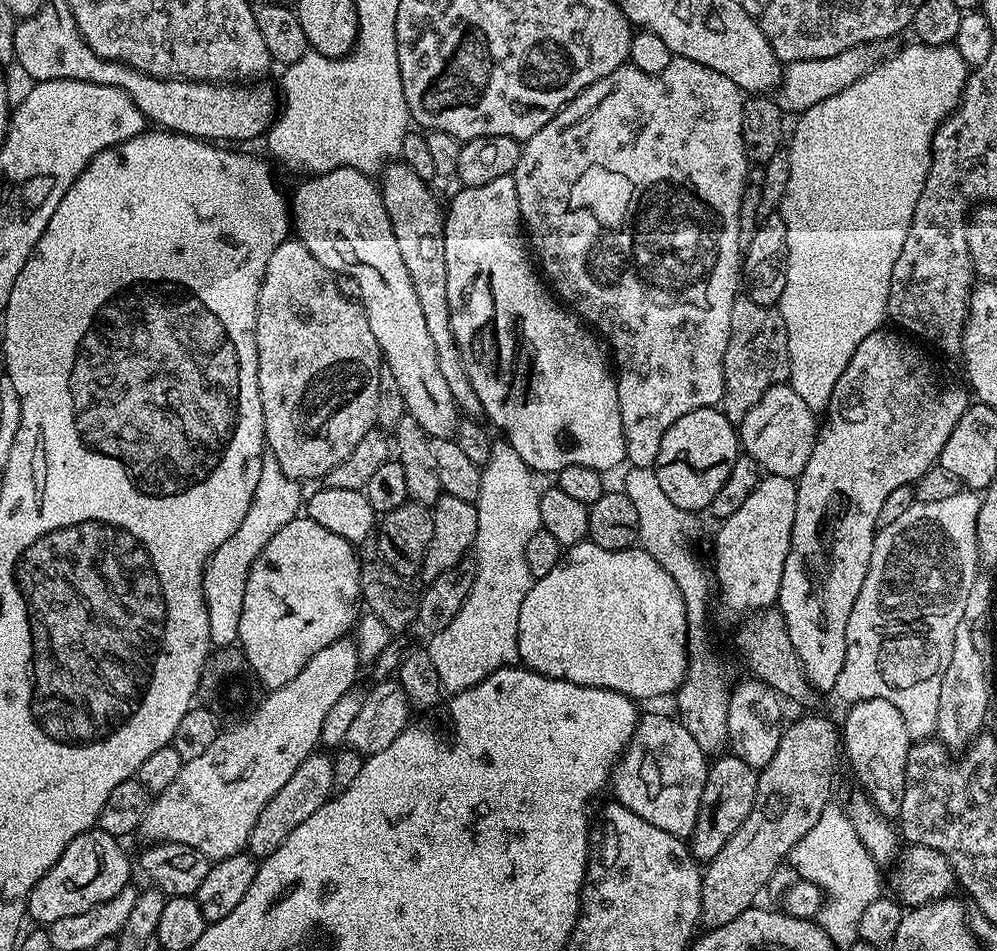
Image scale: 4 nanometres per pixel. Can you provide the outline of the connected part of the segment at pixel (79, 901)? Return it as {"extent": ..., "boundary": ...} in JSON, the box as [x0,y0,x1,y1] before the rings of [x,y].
{"extent":[27,827,132,926],"boundary":[[[100,827],[91,828],[88,832],[83,832],[82,834],[78,834],[78,838],[74,838],[74,842],[70,842],[66,846],[66,850],[62,850],[62,858],[58,858],[58,862],[54,862],[54,866],[50,866],[50,870],[46,870],[44,872],[44,876],[39,880],[38,883],[34,886],[34,890],[28,896],[28,910],[27,915],[29,917],[32,916],[36,919],[35,923],[40,926],[47,926],[53,924],[54,922],[58,922],[58,918],[70,918],[74,914],[82,914],[85,910],[90,910],[90,906],[98,906],[102,902],[110,902],[110,898],[114,898],[122,891],[124,888],[129,887],[130,880],[128,880],[128,875],[131,874],[132,868],[128,865],[128,856],[124,853],[124,848],[119,839],[117,837],[111,836],[110,834],[106,834],[102,831]]]}

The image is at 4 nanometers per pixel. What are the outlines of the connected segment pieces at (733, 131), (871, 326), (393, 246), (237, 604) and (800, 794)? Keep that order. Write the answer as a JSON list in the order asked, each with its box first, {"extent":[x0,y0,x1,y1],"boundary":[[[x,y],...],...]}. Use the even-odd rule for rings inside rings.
[{"extent":[514,56,750,468],"boundary":[[[673,56],[670,66],[666,66],[662,74],[642,74],[642,70],[626,62],[606,74],[606,78],[598,78],[598,82],[582,89],[569,104],[550,118],[550,122],[546,122],[546,126],[542,126],[542,130],[538,130],[538,134],[523,141],[520,149],[514,175],[520,219],[526,229],[527,243],[551,291],[585,325],[595,329],[606,344],[608,339],[610,352],[612,347],[611,355],[618,369],[615,378],[618,410],[622,410],[622,434],[626,438],[626,460],[633,468],[652,468],[655,465],[658,446],[662,446],[662,434],[666,434],[666,430],[674,426],[682,414],[690,414],[690,410],[699,408],[715,408],[724,398],[724,359],[732,333],[730,313],[734,310],[734,302],[742,288],[742,251],[738,244],[739,207],[750,167],[742,142],[745,99],[745,93],[734,82],[730,82],[730,78],[690,58]]]},{"extent":[778,42,969,414],"boundary":[[[911,42],[897,56],[889,60],[881,59],[858,82],[846,86],[838,94],[826,98],[826,102],[818,102],[818,106],[810,106],[799,113],[796,129],[791,129],[790,143],[786,151],[789,156],[790,174],[786,184],[784,200],[781,201],[778,215],[786,222],[786,246],[788,247],[788,265],[786,266],[786,290],[782,290],[782,298],[778,305],[782,314],[782,322],[786,322],[786,338],[788,339],[788,379],[794,394],[810,406],[817,414],[827,409],[830,398],[834,394],[834,386],[838,386],[838,378],[842,378],[842,370],[850,366],[850,358],[854,358],[854,350],[858,345],[870,338],[870,334],[881,331],[888,315],[888,295],[890,294],[890,278],[894,274],[894,262],[898,262],[898,254],[902,254],[902,242],[906,242],[906,230],[910,230],[910,218],[914,214],[914,206],[918,206],[918,194],[922,194],[922,186],[926,182],[926,174],[932,161],[932,135],[936,132],[944,118],[960,104],[960,96],[964,93],[964,84],[968,81],[969,66],[958,54],[955,43],[942,46],[930,46],[919,42]]]},{"extent":[290,168,458,438],"boundary":[[[339,168],[329,172],[317,172],[309,175],[290,196],[290,220],[294,225],[295,239],[305,244],[306,250],[322,262],[334,274],[350,274],[362,290],[359,303],[368,315],[370,330],[380,347],[383,363],[394,374],[400,393],[404,399],[407,415],[414,417],[418,426],[430,438],[448,438],[456,431],[458,409],[450,394],[450,386],[442,379],[442,370],[438,370],[438,358],[434,354],[434,342],[418,303],[418,294],[414,292],[414,282],[410,282],[410,273],[402,263],[402,254],[398,250],[398,238],[390,226],[386,206],[380,197],[377,181],[369,173],[353,168]]]},{"extent":[204,454,302,648],"boundary":[[[270,454],[265,455],[262,462],[262,474],[258,478],[258,490],[254,490],[254,498],[250,502],[250,510],[246,510],[246,518],[242,518],[242,526],[214,550],[214,554],[204,567],[204,601],[210,618],[210,638],[216,648],[227,648],[237,643],[242,622],[242,598],[246,598],[246,578],[250,574],[250,566],[254,566],[254,558],[266,550],[266,542],[286,526],[286,522],[297,519],[302,512],[301,485],[282,474],[282,466]]]},{"extent":[700,714,842,930],"boundary":[[[804,714],[801,720],[796,720],[792,725],[785,727],[780,733],[780,741],[778,742],[778,750],[774,750],[774,758],[770,758],[770,762],[765,768],[759,769],[756,778],[756,797],[752,803],[750,814],[746,814],[746,822],[742,822],[742,826],[738,826],[738,830],[734,830],[734,834],[730,838],[730,842],[726,842],[726,846],[722,846],[722,850],[718,850],[718,854],[714,854],[712,860],[707,861],[706,867],[702,872],[702,910],[700,911],[700,924],[705,929],[711,930],[718,926],[726,926],[726,922],[734,922],[734,918],[738,918],[738,914],[742,914],[747,908],[753,907],[757,903],[756,895],[763,890],[768,884],[768,879],[776,872],[776,867],[780,863],[789,859],[792,847],[798,842],[802,842],[802,834],[806,834],[806,830],[810,830],[810,826],[814,826],[814,822],[818,822],[818,814],[822,814],[822,810],[833,799],[832,796],[832,775],[836,772],[836,759],[842,756],[842,732],[839,727],[836,728],[824,716],[808,716],[812,714]]]}]

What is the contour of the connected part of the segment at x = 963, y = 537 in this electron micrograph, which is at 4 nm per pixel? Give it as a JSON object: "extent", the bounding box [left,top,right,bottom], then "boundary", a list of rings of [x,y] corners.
{"extent":[835,490,981,738],"boundary":[[[961,490],[958,494],[954,494],[954,498],[946,498],[943,502],[914,503],[910,506],[910,510],[906,510],[906,514],[890,522],[890,526],[880,528],[870,554],[870,570],[866,570],[866,582],[862,582],[862,590],[858,590],[858,602],[854,602],[854,610],[850,610],[850,622],[846,622],[846,662],[842,666],[842,674],[838,674],[835,695],[840,695],[848,706],[872,698],[880,698],[898,706],[906,722],[908,735],[913,738],[928,738],[936,731],[938,693],[942,691],[942,678],[946,674],[946,666],[950,666],[950,654],[954,654],[954,630],[958,626],[958,618],[962,618],[962,610],[966,610],[966,598],[978,579],[976,519],[981,499],[979,491]]]}

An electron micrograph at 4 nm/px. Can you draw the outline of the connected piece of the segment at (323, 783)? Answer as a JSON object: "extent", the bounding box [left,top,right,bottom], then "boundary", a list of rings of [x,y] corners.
{"extent":[247,750,335,858],"boundary":[[[317,750],[311,756],[307,756],[302,766],[298,766],[298,770],[290,774],[290,782],[286,782],[286,786],[282,786],[282,790],[278,790],[278,794],[274,794],[274,798],[266,802],[262,814],[258,814],[254,830],[250,830],[247,851],[257,858],[274,854],[274,850],[278,850],[278,846],[282,846],[282,842],[290,838],[290,833],[295,828],[302,826],[302,822],[306,822],[306,818],[310,818],[314,810],[321,808],[330,799],[335,781],[331,755]]]}

